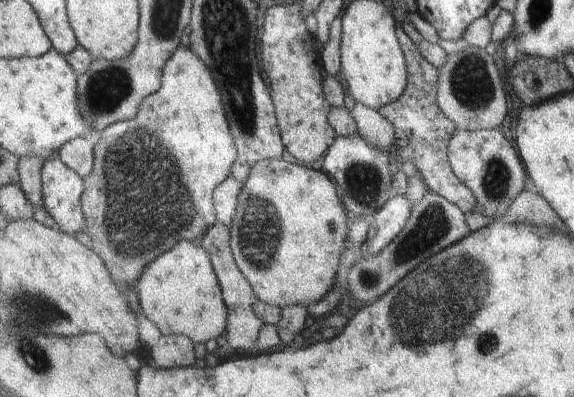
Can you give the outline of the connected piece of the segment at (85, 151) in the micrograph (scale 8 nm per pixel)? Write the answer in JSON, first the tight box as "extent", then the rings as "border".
{"extent":[60,137,95,179],"border":[[[78,137],[67,142],[60,148],[61,161],[69,165],[74,172],[83,179],[92,174],[95,167],[95,145],[88,141],[88,138]]]}

